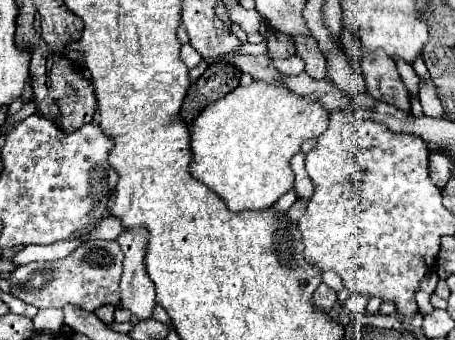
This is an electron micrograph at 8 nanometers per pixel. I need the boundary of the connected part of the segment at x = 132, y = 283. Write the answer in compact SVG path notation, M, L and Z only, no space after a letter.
M126 230L116 238L116 242L124 252L124 272L120 280L120 306L130 310L138 320L150 320L156 306L156 296L154 296L152 280L144 270L144 230Z

